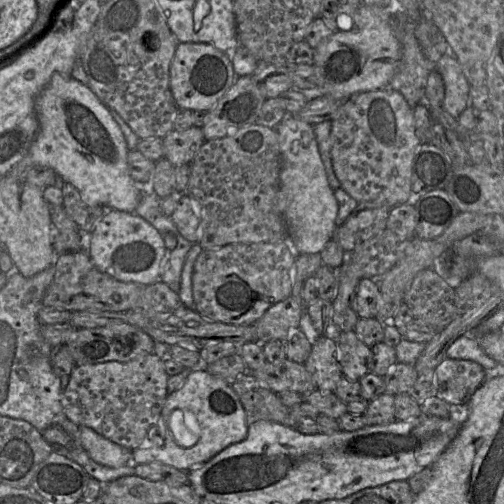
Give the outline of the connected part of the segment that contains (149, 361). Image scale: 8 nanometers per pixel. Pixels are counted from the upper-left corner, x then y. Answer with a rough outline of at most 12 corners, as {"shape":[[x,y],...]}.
{"shape":[[164,360],[77,365],[66,417],[133,451],[160,422]]}

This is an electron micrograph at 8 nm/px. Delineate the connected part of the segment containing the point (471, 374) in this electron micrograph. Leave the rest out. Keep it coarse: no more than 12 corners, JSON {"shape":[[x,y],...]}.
{"shape":[[471,360],[435,367],[437,397],[469,403],[486,380]]}

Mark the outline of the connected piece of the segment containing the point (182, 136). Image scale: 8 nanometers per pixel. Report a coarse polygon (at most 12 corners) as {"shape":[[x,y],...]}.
{"shape":[[201,128],[172,130],[162,138],[164,158],[190,164],[205,142]]}

